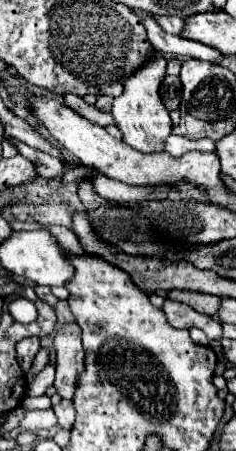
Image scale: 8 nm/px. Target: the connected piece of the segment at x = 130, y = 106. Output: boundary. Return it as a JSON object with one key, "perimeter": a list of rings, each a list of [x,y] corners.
{"perimeter":[[[154,52],[152,58],[148,58],[126,82],[124,92],[114,98],[112,104],[112,116],[116,120],[116,126],[124,134],[124,142],[140,152],[162,152],[164,140],[172,132],[172,120],[170,112],[166,110],[162,98],[160,98],[160,84],[166,76],[166,58],[158,52]]]}

